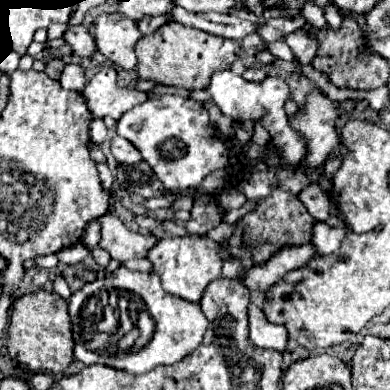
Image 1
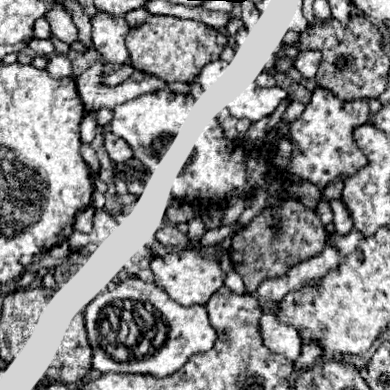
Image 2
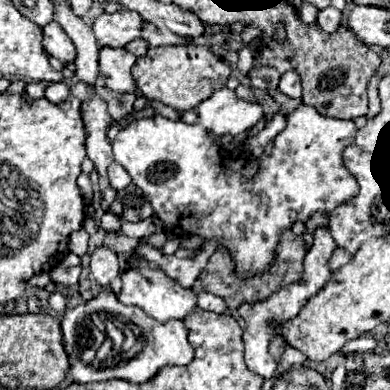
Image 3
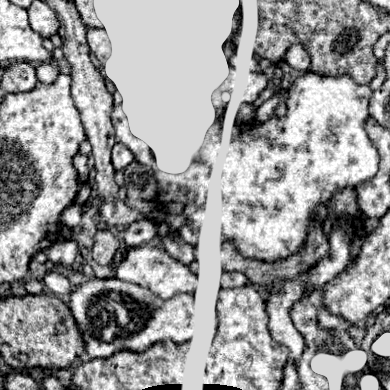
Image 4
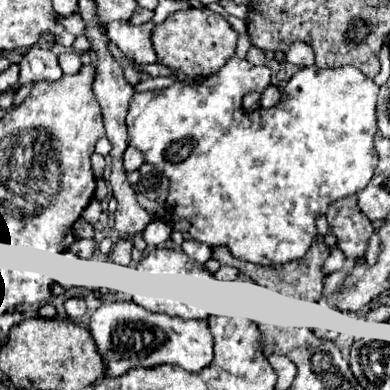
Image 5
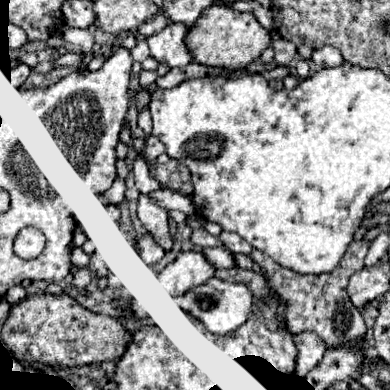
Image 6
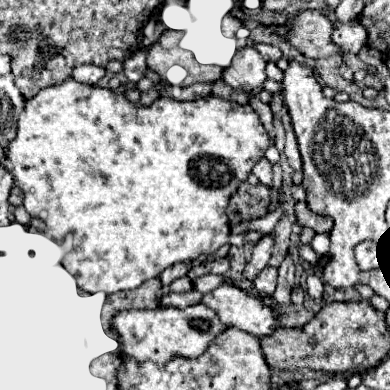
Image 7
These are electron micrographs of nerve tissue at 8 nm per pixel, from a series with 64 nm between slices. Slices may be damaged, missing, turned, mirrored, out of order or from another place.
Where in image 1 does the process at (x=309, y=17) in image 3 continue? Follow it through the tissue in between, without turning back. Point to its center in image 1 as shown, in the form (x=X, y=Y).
(x=315, y=16)

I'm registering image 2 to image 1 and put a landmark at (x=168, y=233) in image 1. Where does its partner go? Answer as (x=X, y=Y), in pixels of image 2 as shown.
(x=179, y=241)

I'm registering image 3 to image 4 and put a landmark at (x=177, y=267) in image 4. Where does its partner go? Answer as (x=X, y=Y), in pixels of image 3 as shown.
(x=176, y=294)

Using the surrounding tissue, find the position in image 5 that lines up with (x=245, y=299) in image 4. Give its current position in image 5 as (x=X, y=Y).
(x=237, y=323)

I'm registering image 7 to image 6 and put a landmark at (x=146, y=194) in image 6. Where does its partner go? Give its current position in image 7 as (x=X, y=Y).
(x=270, y=217)

